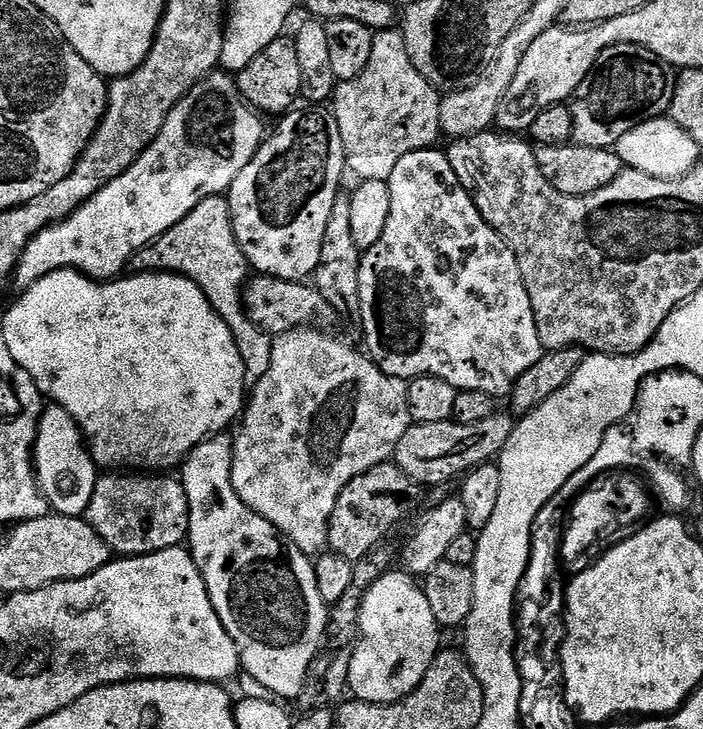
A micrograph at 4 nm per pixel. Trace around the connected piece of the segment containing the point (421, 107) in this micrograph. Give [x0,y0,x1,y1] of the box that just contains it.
[333,29,441,181]

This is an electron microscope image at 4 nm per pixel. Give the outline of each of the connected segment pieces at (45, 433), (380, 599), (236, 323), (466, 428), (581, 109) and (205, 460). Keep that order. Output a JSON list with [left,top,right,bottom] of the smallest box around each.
[[32,406,98,517],[348,570,441,704],[130,195,273,386],[394,414,513,485],[571,44,673,148],[178,431,330,702]]

